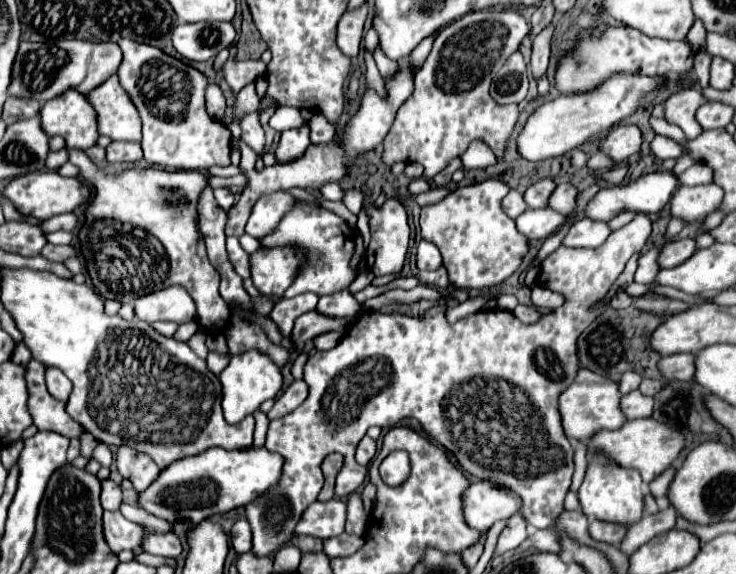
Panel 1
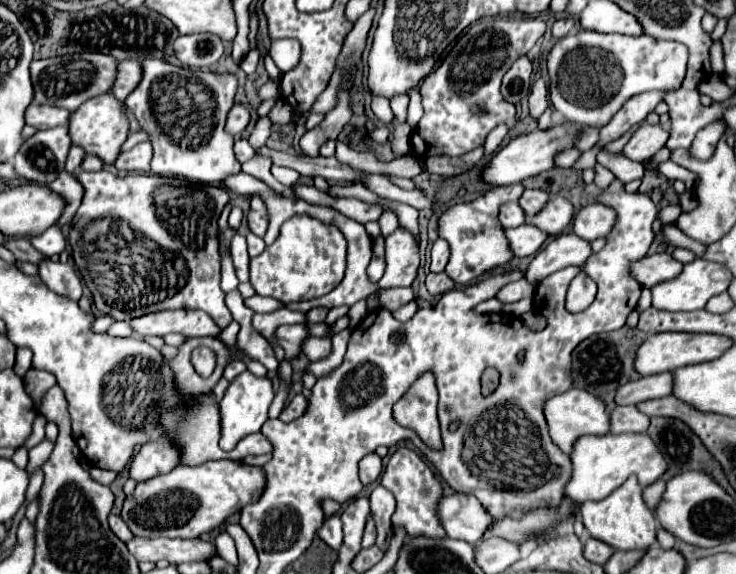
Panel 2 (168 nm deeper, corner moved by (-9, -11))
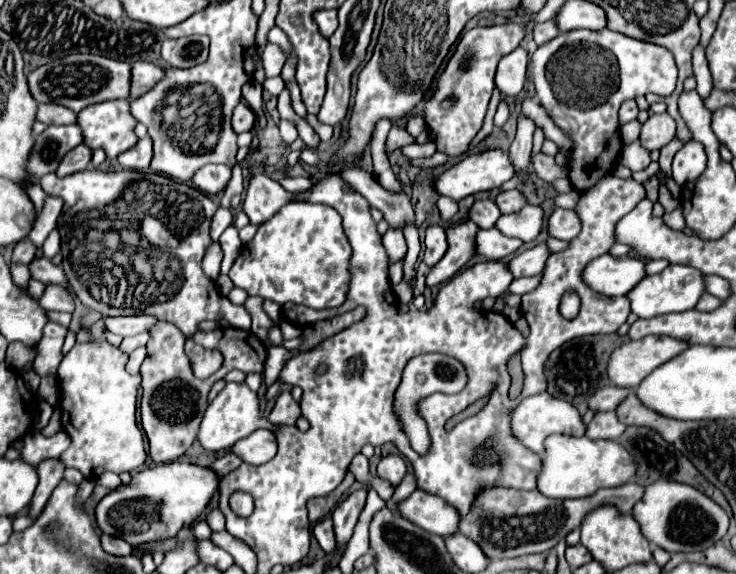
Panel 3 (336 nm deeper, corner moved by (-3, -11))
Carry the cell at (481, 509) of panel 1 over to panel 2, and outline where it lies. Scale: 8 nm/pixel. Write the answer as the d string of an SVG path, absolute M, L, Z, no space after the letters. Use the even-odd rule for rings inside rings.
M464 493L444 495L438 503L438 517L446 529L446 535L452 539L462 539L470 545L482 539L484 531L492 523L492 517L478 503L478 499Z

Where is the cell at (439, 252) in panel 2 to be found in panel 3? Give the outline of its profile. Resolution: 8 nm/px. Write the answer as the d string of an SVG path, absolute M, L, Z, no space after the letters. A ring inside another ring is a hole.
M432 225L426 229L426 251L424 251L424 263L428 267L434 267L446 253L446 233L444 233L444 227L438 227L438 225Z

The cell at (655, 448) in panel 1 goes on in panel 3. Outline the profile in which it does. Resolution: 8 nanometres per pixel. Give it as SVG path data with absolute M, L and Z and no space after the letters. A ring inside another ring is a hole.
M550 435L542 459L544 467L538 479L538 491L554 499L578 499L594 495L598 489L604 487L620 487L628 483L638 471L634 455L614 439L592 441L588 437Z

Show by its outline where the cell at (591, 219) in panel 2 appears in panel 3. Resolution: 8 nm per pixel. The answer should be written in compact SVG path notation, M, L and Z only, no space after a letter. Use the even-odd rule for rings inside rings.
M556 209L548 219L548 233L556 239L570 241L582 231L582 221L576 211L572 209Z

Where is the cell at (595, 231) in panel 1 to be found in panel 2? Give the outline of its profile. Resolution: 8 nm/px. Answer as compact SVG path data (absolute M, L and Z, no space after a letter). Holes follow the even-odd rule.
M562 233L550 239L530 261L526 269L526 279L536 285L546 279L550 273L568 267L568 265L582 265L590 257L590 243L578 239L572 233Z

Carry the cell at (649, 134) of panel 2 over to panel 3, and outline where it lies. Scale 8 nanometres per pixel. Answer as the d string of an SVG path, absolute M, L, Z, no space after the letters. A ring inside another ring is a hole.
M650 115L648 121L642 125L640 131L640 143L648 151L652 149L662 149L666 143L670 143L676 135L676 123L670 115Z

